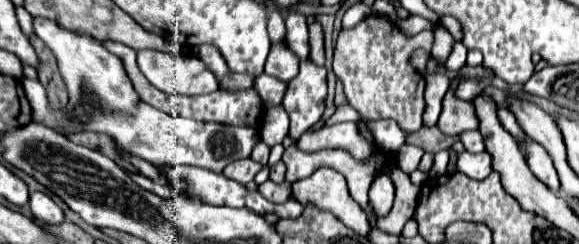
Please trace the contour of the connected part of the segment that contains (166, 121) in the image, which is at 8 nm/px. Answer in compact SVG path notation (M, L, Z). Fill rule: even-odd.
M44 18L32 20L34 34L42 38L58 60L62 80L70 92L70 102L64 110L52 110L46 90L42 86L24 86L26 98L32 106L32 120L54 128L60 134L94 130L114 138L126 152L144 158L154 166L184 164L200 166L212 172L222 172L226 164L248 158L254 146L260 142L256 128L228 126L228 124L204 124L196 120L184 120L168 116L150 104L146 104L134 90L122 62L110 54L96 38L76 36L70 30L60 30L54 22ZM88 96L94 112L88 120Z

